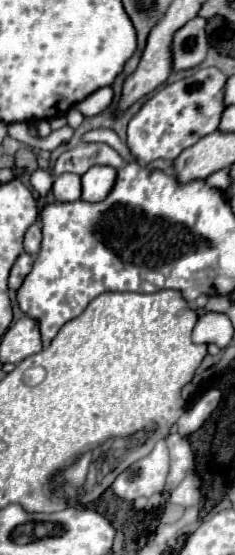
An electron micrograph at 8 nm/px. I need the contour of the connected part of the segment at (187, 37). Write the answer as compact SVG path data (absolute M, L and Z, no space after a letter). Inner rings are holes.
M197 16L189 20L173 38L173 70L187 70L205 60L207 54L207 20Z

